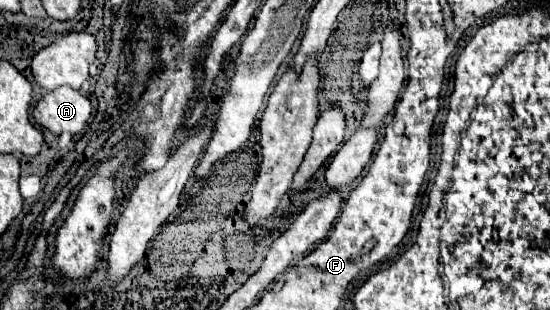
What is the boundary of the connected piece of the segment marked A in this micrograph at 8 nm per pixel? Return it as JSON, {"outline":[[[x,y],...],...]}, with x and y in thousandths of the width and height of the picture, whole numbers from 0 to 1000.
{"outline":[[[107,277],[85,297],[60,348],[60,381],[71,406],[107,439],[115,426],[140,432],[155,413],[165,374],[162,316],[125,277]]]}

